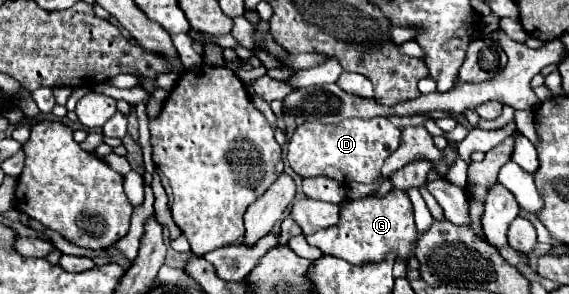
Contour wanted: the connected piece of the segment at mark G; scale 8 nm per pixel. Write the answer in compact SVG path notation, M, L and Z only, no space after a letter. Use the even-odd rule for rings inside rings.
M392 190L384 196L368 196L358 200L344 200L340 206L340 224L324 228L316 234L306 236L308 244L320 248L324 254L342 258L352 264L378 264L388 254L396 254L396 262L410 256L416 240L416 222L412 202L404 190Z

